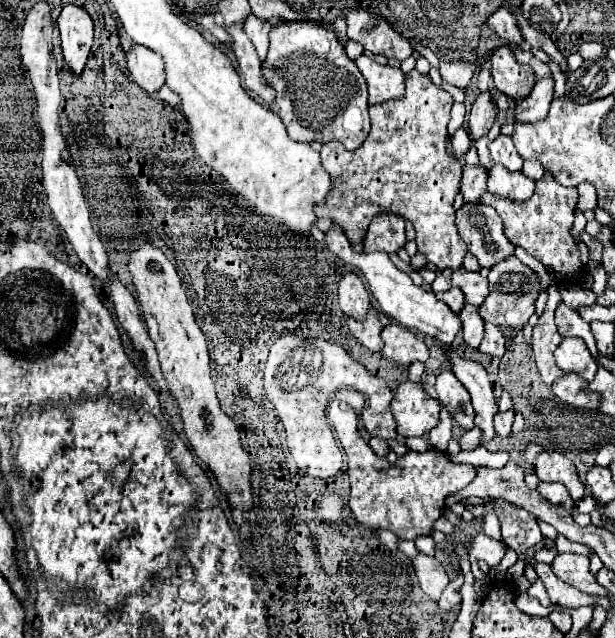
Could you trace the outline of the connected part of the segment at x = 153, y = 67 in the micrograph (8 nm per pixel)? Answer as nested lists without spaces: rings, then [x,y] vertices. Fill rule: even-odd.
[[[131,46],[127,52],[127,72],[149,94],[155,94],[165,84],[161,56],[145,46]]]

